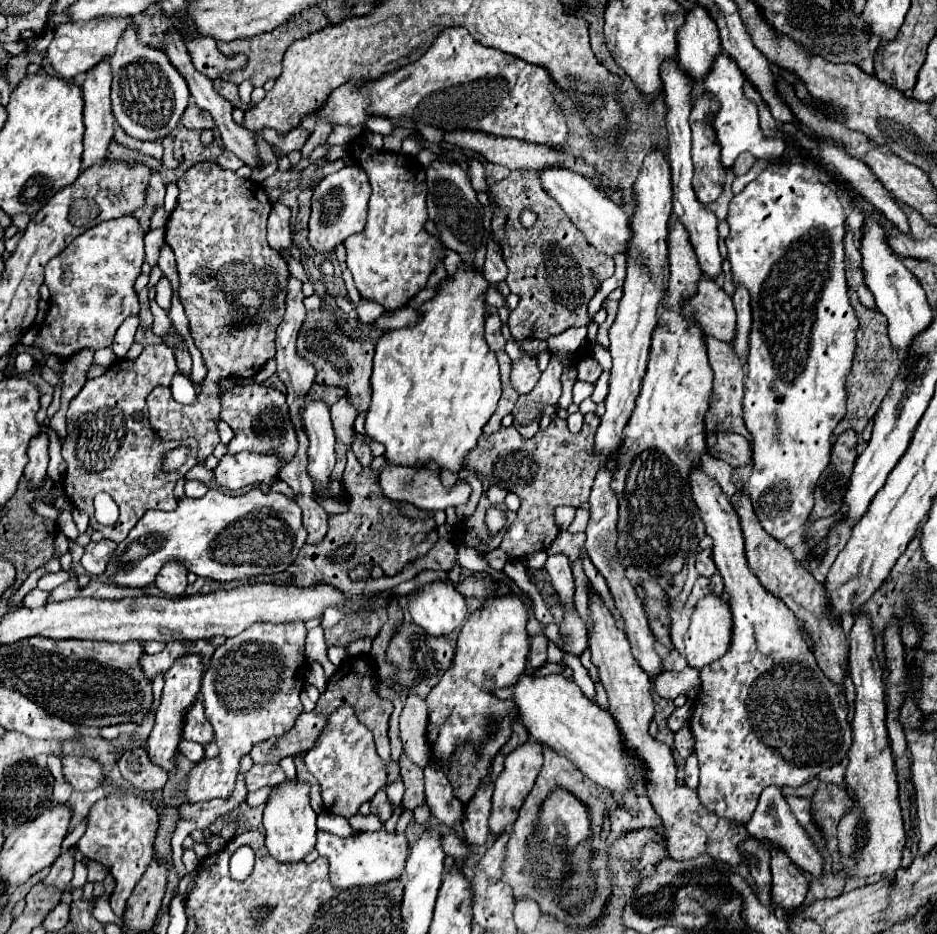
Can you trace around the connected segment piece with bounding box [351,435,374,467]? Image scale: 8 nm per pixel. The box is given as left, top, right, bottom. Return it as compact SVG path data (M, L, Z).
M354 435L354 439L352 439L352 451L356 453L356 457L358 457L358 461L364 465L364 467L368 467L370 463L372 463L372 459L374 459L374 455L372 455L372 451L370 451L370 447L366 445L366 443L360 443L358 439L356 439L356 435Z

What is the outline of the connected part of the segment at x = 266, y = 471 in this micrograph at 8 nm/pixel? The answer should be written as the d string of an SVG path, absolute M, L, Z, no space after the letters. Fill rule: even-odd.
M226 453L220 459L220 465L214 469L218 487L226 487L230 491L236 491L240 487L248 487L252 483L266 483L272 485L272 481L278 477L280 471L280 459L274 457L274 453Z

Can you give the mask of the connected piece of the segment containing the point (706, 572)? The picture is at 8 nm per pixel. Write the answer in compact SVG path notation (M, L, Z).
M702 549L698 553L698 557L696 557L696 569L704 577L710 577L716 571L716 565L712 561L712 549Z

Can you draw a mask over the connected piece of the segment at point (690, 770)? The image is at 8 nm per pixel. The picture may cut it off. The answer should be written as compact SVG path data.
M694 753L686 759L686 785L690 785L692 789L696 789L698 785L698 761Z

